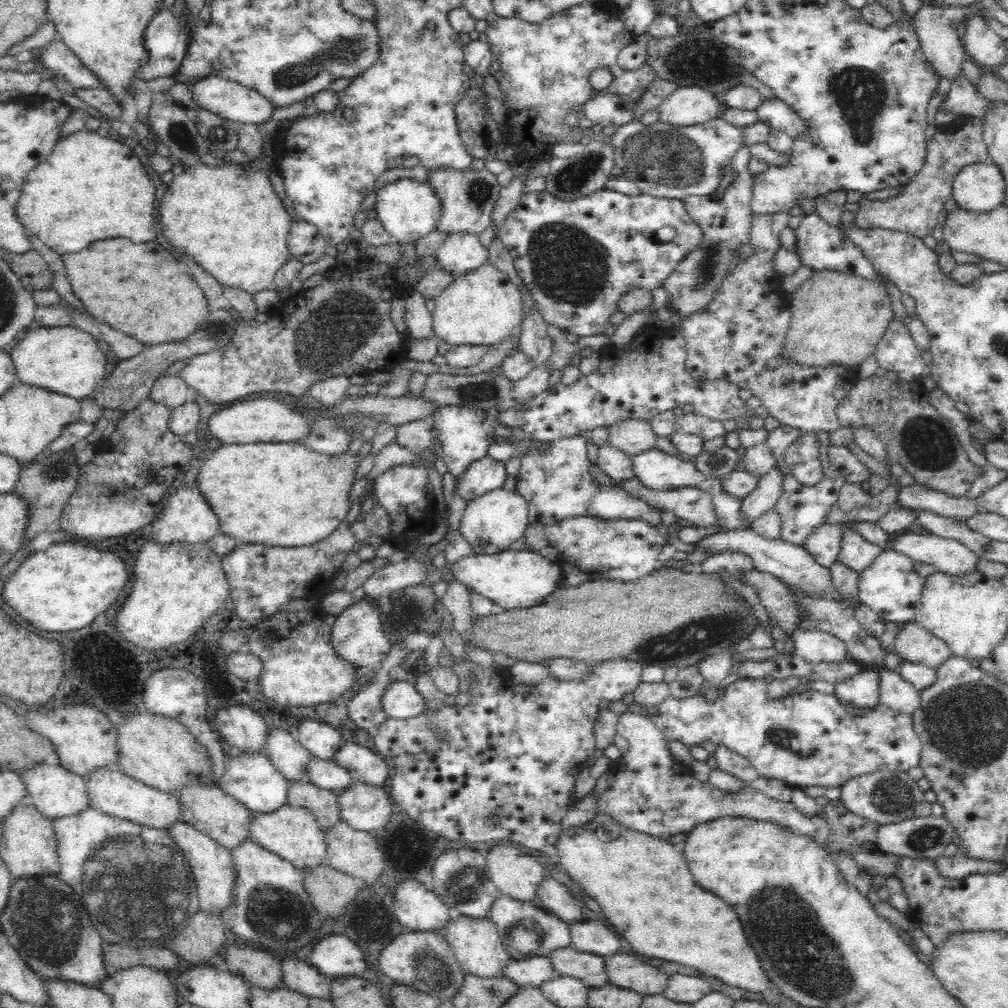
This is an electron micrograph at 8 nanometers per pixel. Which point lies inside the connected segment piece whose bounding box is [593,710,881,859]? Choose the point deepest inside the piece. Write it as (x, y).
(648, 791)

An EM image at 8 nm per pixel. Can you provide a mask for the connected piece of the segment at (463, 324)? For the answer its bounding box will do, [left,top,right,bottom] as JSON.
[431,263,522,346]

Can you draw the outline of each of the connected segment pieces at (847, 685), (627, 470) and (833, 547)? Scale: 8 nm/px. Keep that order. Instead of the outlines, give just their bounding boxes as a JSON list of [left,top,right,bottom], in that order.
[[834,670,878,708],[598,443,634,486],[802,523,842,568]]

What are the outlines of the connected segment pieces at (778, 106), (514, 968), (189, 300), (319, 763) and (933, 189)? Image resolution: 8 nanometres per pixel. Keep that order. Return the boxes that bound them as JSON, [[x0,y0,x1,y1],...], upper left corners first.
[[755,99,809,140],[503,955,556,988],[61,238,210,345],[307,757,355,794],[852,116,989,238]]

